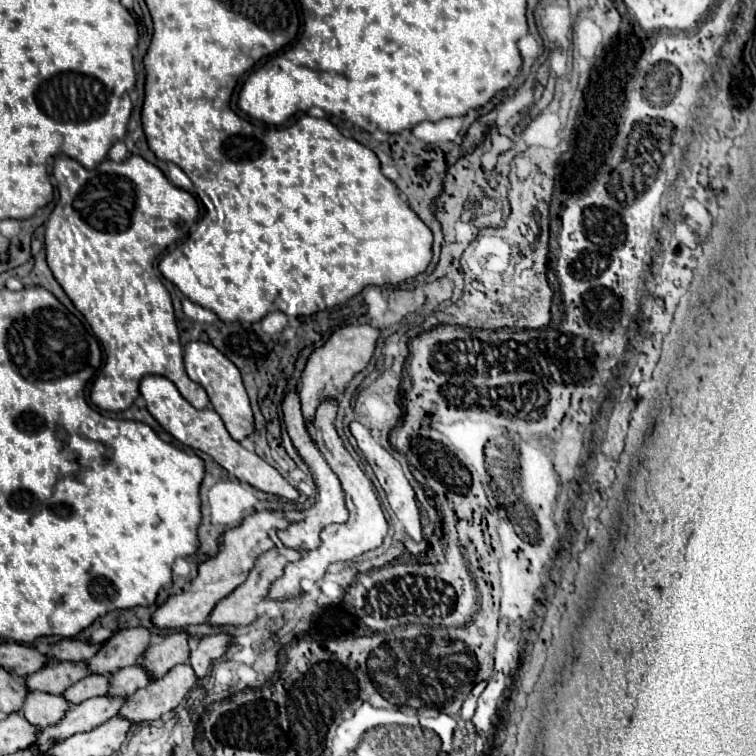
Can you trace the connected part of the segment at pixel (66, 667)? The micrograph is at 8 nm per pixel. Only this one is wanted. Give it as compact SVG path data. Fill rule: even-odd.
M56 662L42 666L36 674L24 676L24 684L28 692L46 692L60 696L68 686L78 682L80 678L88 676L84 662Z

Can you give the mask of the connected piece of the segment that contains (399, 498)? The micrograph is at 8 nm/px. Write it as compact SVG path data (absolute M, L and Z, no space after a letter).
M350 422L350 432L352 432L352 436L356 438L358 448L360 448L360 452L364 454L366 462L372 466L372 470L374 470L380 486L384 488L386 498L388 498L388 504L390 504L390 508L394 510L396 518L398 518L398 520L402 522L402 526L406 528L408 536L410 536L414 542L420 542L420 540L422 540L422 530L420 530L420 510L418 510L418 504L416 504L416 494L414 494L412 486L408 484L400 462L398 462L392 454L388 454L388 452L372 438L370 430L368 430L366 426L362 426L360 422Z

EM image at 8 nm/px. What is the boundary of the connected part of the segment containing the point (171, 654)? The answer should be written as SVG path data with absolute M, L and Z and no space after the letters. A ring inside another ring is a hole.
M172 632L168 636L156 636L146 648L140 664L150 674L150 682L156 682L176 664L186 664L188 650L190 648L188 648L186 632Z

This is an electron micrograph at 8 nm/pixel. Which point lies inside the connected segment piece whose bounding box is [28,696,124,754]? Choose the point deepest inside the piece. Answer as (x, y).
(93, 712)

